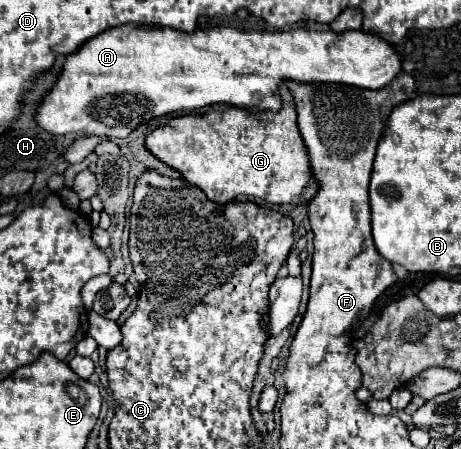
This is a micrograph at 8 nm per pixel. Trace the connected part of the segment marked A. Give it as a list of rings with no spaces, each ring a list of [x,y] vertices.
[[[126,24],[94,36],[92,40],[82,44],[76,54],[66,58],[64,70],[52,92],[38,108],[36,120],[50,134],[94,134],[114,140],[126,138],[132,130],[152,118],[174,112],[192,112],[212,104],[238,106],[250,114],[262,110],[278,112],[282,108],[280,84],[288,80],[304,84],[348,84],[376,90],[392,82],[400,70],[402,64],[394,48],[386,40],[362,30],[348,30],[342,34],[336,34],[332,30],[316,32],[304,28],[278,32],[242,32],[236,28],[218,26],[208,30],[194,30],[190,34],[172,28]]]

